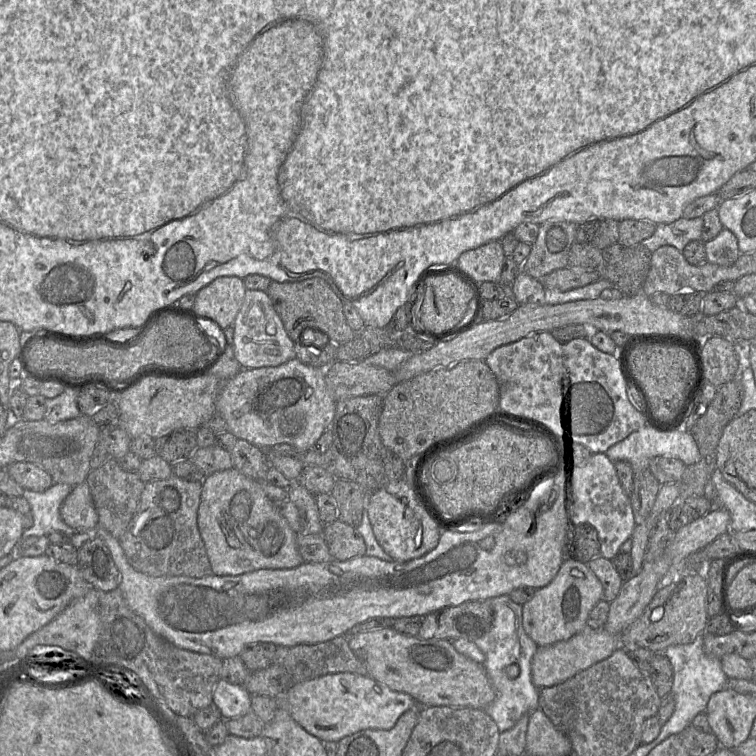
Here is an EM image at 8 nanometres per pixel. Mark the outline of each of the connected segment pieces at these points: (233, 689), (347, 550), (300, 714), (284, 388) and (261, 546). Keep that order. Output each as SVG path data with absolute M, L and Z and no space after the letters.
M224 679L218 681L213 693L212 703L220 710L222 719L225 720L239 718L251 711L251 695L245 687L243 685L232 684Z
M336 520L325 524L322 533L333 559L346 561L354 557L366 555L366 545L358 530Z
M327 674L290 685L280 696L291 717L322 742L342 738L367 729L389 730L416 701L408 694L391 690L369 675Z
M293 358L274 367L241 369L230 380L222 383L216 400L216 412L228 424L228 431L237 440L245 440L261 448L269 449L278 444L289 444L300 451L310 450L322 434L331 427L335 416L336 400L327 384L326 369L312 367Z
M234 468L204 478L197 522L212 575L241 575L260 569L291 569L304 562L297 546L298 533L281 515L278 504L266 495L259 481Z

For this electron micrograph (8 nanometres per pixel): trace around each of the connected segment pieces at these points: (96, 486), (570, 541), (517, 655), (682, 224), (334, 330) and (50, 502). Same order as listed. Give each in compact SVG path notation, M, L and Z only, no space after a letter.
M109 458L100 467L92 469L85 482L90 489L98 514L98 527L107 530L119 540L138 508L145 482L140 479L136 472L122 469L114 458Z
M570 523L566 537L566 559L586 564L597 557L601 557L601 554L596 529L590 524Z
M507 595L497 596L493 598L488 598L485 600L475 600L475 601L483 601L486 603L490 609L492 610L493 615L493 621L491 624L490 630L484 634L479 639L475 640L474 643L477 645L477 647L483 652L485 655L485 660L483 662L483 667L490 679L490 682L495 690L496 696L492 703L490 703L486 708L483 709L483 711L491 717L491 719L495 722L495 724L498 727L498 730L501 732L506 731L510 728L512 728L516 722L525 714L525 713L531 713L532 711L538 709L538 696L539 696L539 689L537 689L531 680L531 660L533 655L535 654L537 650L537 644L525 633L523 626L522 626L522 605L514 603L510 600L510 598Z
M680 218L669 224L657 224L653 235L639 245L654 252L662 246L673 246L679 251L691 241L702 241L703 218Z
M314 277L300 282L272 281L266 293L294 343L299 342L301 332L307 327L318 328L333 343L343 344L354 337L355 331L346 321L342 301L324 278Z
M54 483L50 488L43 492L24 490L22 496L30 505L30 513L33 517L33 526L24 529L21 539L15 545L10 555L17 555L20 550L20 543L23 539L30 536L48 536L52 532L63 532L68 536L75 533L85 532L77 531L68 526L61 518L60 507L65 498L72 491L70 485L63 483Z

